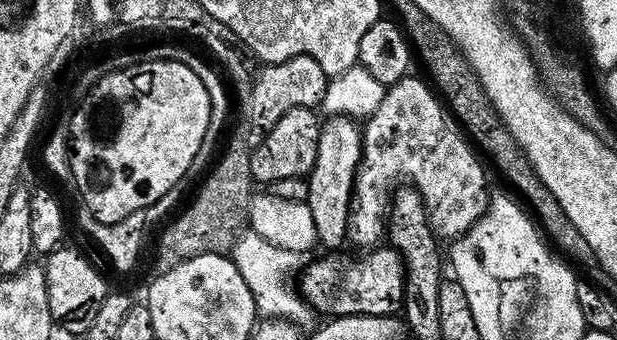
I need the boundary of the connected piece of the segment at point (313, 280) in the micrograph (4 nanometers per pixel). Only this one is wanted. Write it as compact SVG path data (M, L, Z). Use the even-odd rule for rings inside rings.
M379 246L366 254L359 254L359 257L351 256L348 260L342 260L339 254L327 254L324 260L309 265L307 273L303 276L301 296L316 313L324 312L327 318L341 316L398 317L403 311L403 295L406 289L406 269L402 257L390 246Z

